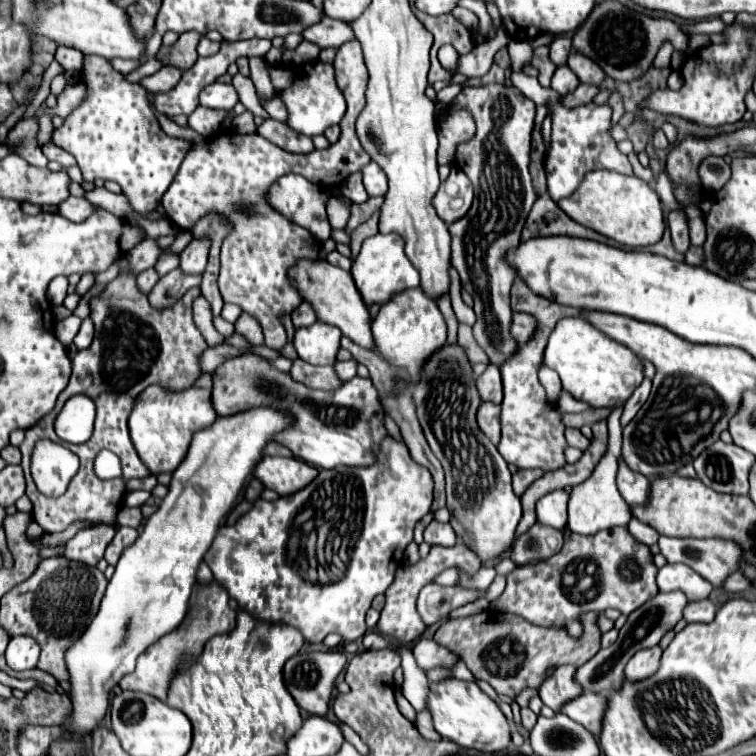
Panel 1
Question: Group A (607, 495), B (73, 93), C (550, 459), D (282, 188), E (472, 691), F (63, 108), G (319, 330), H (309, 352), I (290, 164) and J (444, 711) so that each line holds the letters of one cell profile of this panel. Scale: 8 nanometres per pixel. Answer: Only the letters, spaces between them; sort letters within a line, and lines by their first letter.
A
B F
C
D
E J
G H
I

